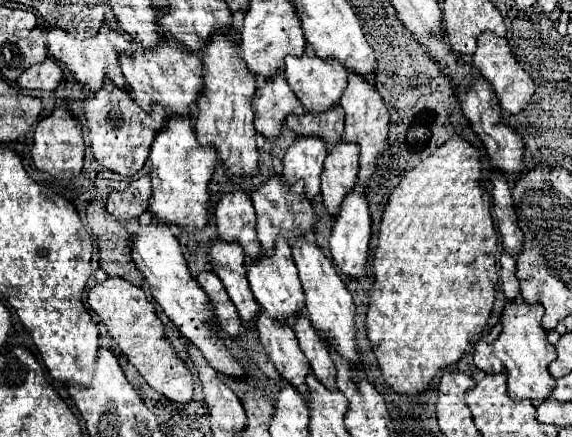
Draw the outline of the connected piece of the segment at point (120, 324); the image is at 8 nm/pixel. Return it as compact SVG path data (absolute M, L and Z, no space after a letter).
M107 278L105 282L93 286L87 294L87 306L99 316L99 320L107 326L109 336L119 344L129 362L139 370L145 382L165 396L175 396L171 402L187 404L193 398L193 376L187 370L185 362L177 358L175 350L163 338L163 322L157 318L153 304L145 296L145 292L123 278Z

